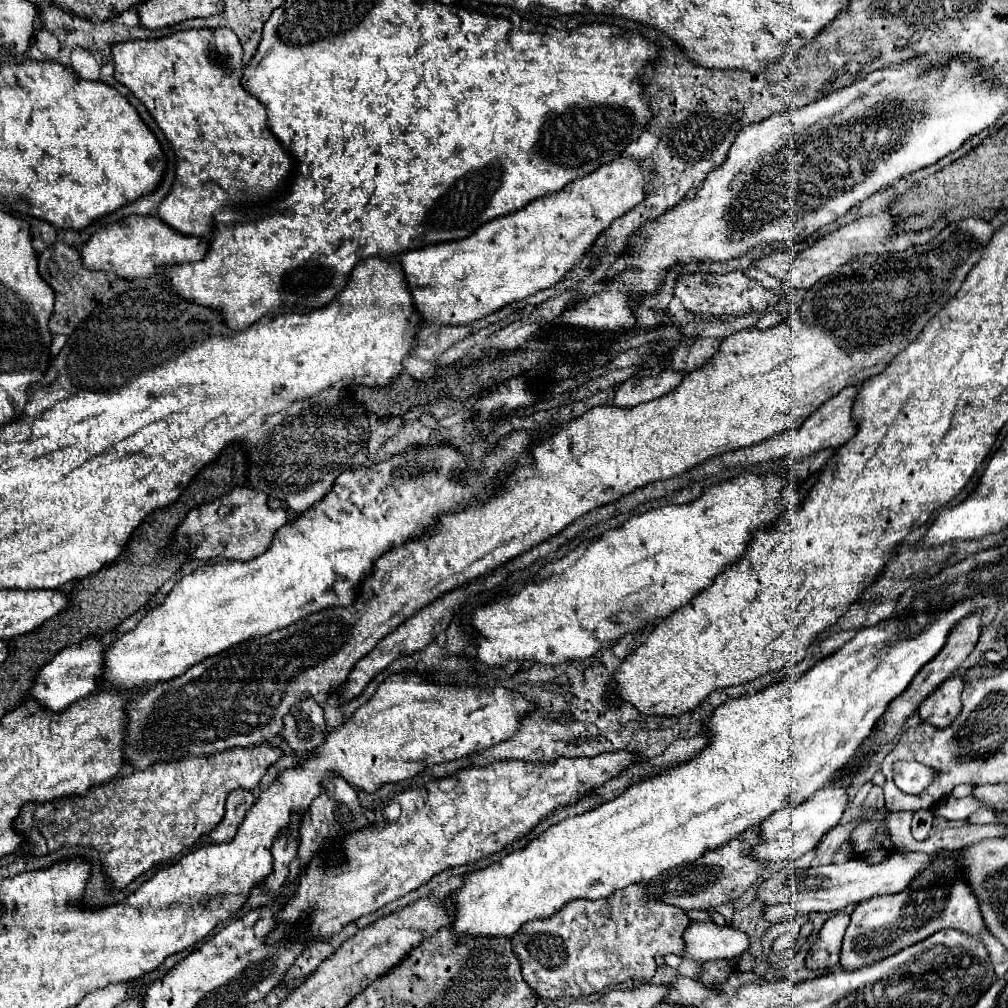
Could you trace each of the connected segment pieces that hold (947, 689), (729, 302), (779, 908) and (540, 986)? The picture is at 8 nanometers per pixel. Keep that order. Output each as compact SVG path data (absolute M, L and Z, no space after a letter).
M951 676L935 692L931 692L917 708L921 722L945 728L949 726L955 716L961 712L961 690L963 690L963 680L959 676Z
M729 272L729 274L681 274L675 282L675 296L681 298L685 308L693 312L701 320L713 318L729 318L747 312L759 312L767 306L773 306L781 300L781 296L773 294L771 290L761 288L757 282L747 278L743 272Z
M773 904L771 908L763 910L763 918L771 924L775 922L783 922L783 920L791 920L795 916L795 910L791 908L791 904Z
M633 884L597 902L573 900L551 918L527 922L513 936L511 944L515 956L521 962L523 980L531 990L537 992L537 998L541 1000L557 1000L561 996L581 998L581 996L603 992L607 986L621 984L625 980L649 982L655 976L655 956L665 956L665 954L683 956L681 934L689 922L691 920L685 916L681 908L663 904L659 900L651 900L645 884Z

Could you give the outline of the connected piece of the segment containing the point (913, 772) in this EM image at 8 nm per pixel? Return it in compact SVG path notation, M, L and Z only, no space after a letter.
M895 762L895 786L907 794L923 792L936 775L936 770L917 762Z

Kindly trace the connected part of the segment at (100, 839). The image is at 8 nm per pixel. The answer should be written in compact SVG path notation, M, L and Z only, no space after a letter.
M265 742L251 748L217 752L215 756L185 756L153 764L131 776L91 786L83 796L67 796L45 804L25 804L15 826L17 832L25 834L29 844L35 844L35 856L73 844L97 848L109 880L117 888L125 888L157 862L175 858L203 834L209 834L221 822L229 792L235 788L253 792L269 764L273 766L281 756L283 750L279 746Z

